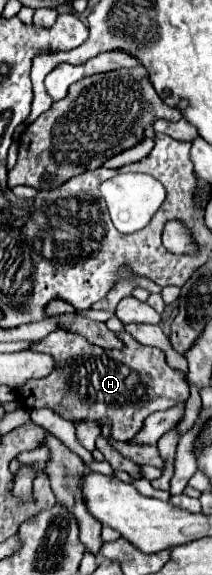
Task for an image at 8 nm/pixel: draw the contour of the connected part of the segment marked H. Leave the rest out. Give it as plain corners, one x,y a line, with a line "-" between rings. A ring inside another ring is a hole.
62,329
52,331
48,337
32,343
30,351
52,355
54,361
56,361
56,367
52,369
52,373
48,377
30,379
24,385
20,385
16,389
18,403
22,407
28,407
28,409
50,409
50,411
58,413
62,419
72,421
72,423
76,423
76,421
94,421
96,425
102,425
102,421
108,419
112,437
116,441
130,441
134,437
134,433
138,433
138,429
142,427
142,421
150,413
166,411
166,409
186,401
188,395
190,395
190,389
188,389
184,373
178,371
178,369
172,369
166,363
166,355
164,355
162,349
140,345
128,333
124,335
124,345
126,347
122,351
102,349
102,347
96,347
96,345
88,343
82,335
62,331

